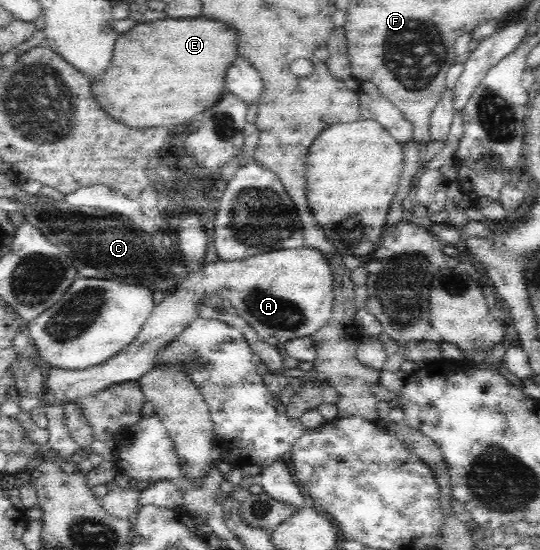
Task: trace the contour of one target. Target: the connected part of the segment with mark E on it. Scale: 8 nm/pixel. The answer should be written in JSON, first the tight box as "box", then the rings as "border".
{"box":[93,16,240,125],"border":[[[201,16],[196,18],[165,18],[145,22],[125,32],[117,39],[112,67],[103,77],[95,81],[93,93],[99,95],[98,103],[109,115],[123,117],[127,125],[183,125],[189,123],[197,113],[211,109],[225,93],[225,79],[229,69],[240,57],[240,32],[231,24]]]}

